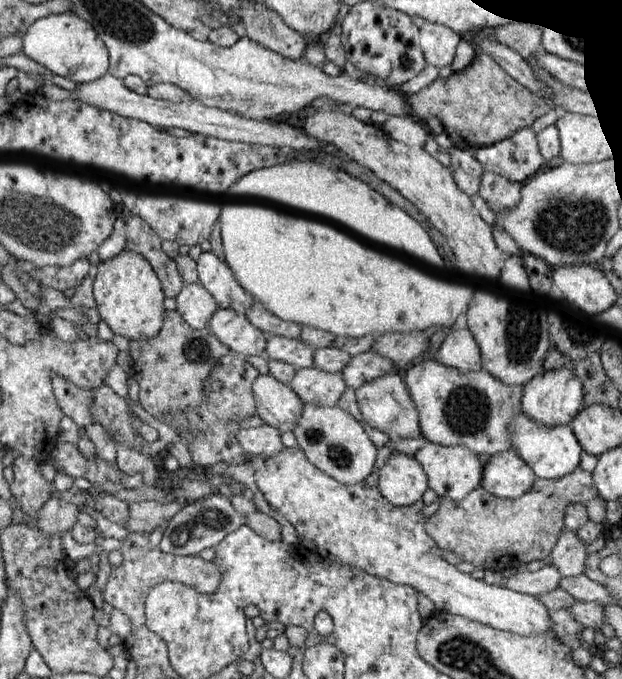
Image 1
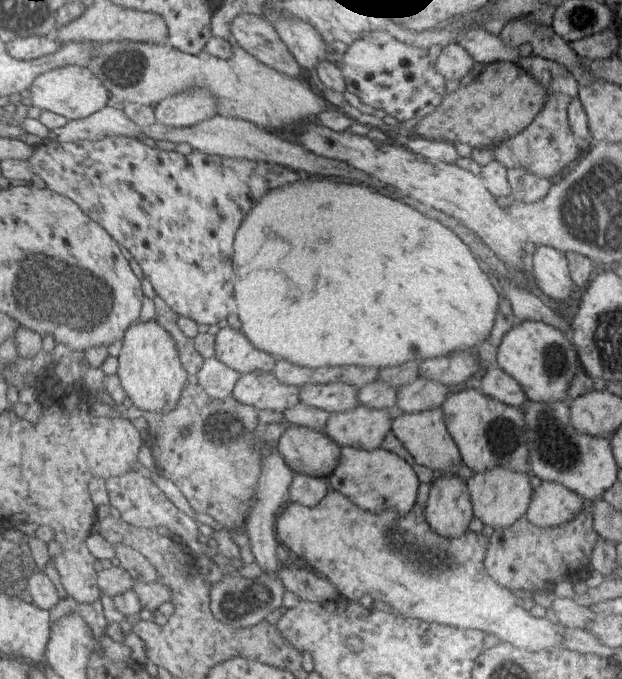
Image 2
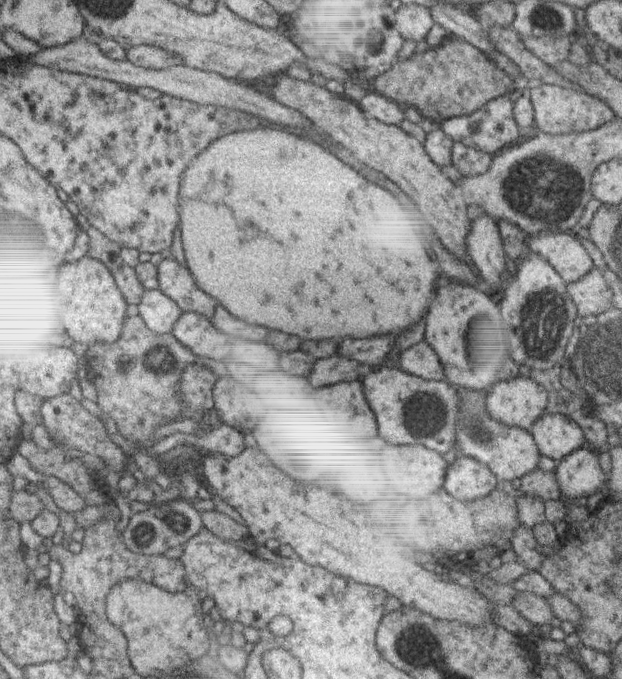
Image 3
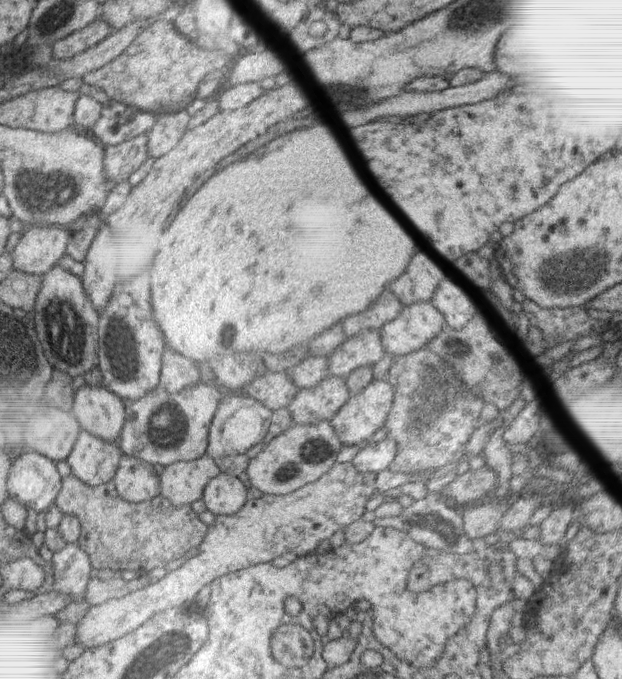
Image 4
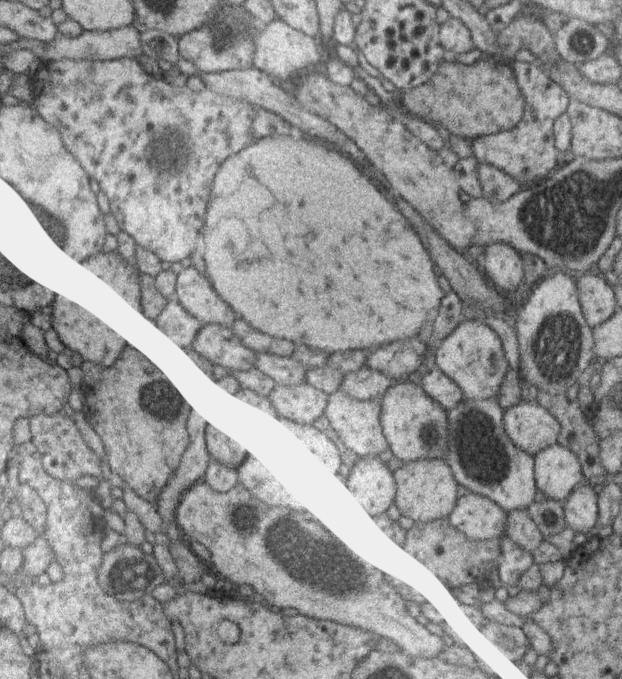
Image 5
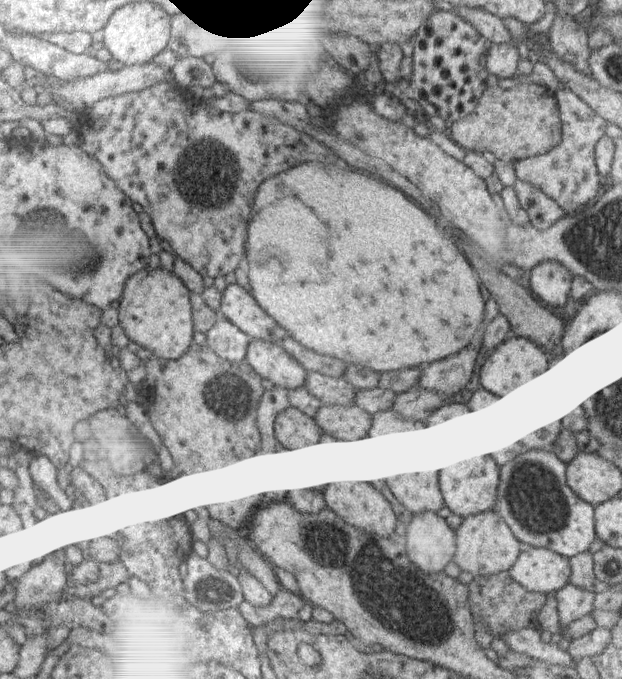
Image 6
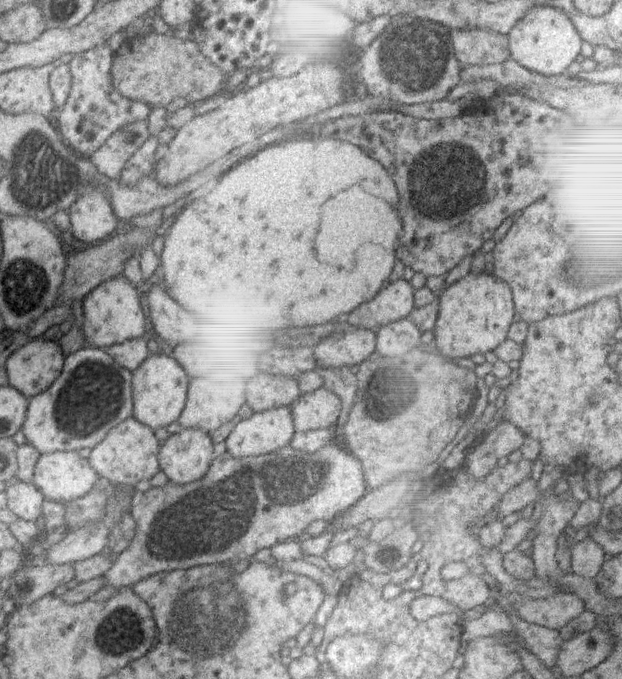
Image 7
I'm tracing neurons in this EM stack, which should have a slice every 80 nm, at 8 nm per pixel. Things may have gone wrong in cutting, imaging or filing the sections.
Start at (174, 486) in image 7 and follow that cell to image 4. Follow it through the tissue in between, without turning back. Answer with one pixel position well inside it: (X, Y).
(269, 526)

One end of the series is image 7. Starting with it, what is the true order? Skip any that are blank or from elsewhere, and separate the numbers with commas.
7, 6, 5, 2, 3, 1, 4

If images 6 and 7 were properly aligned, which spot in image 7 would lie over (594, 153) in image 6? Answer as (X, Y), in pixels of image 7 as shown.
(69, 92)

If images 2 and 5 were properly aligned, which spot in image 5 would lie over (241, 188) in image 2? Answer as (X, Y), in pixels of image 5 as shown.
(236, 131)

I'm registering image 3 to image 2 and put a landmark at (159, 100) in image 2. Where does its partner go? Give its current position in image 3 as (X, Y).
(137, 42)

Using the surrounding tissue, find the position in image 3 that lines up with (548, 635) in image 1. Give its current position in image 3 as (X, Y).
(506, 634)

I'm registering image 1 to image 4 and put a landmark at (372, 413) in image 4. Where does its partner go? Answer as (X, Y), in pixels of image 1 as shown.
(268, 405)

